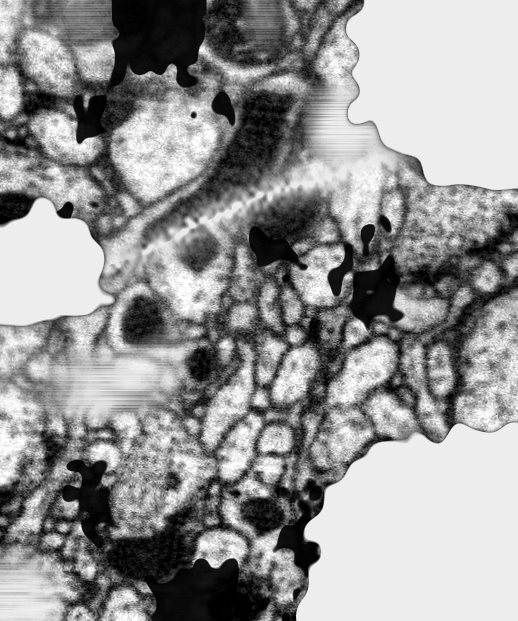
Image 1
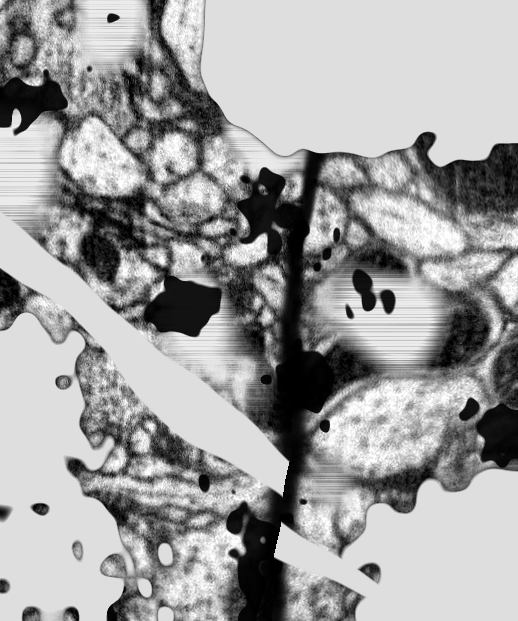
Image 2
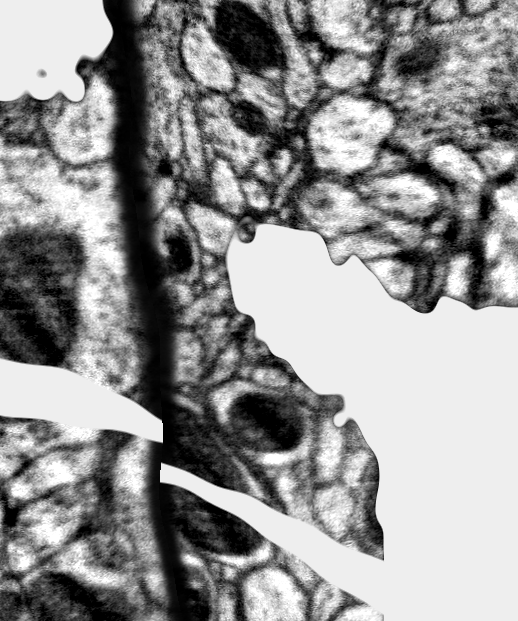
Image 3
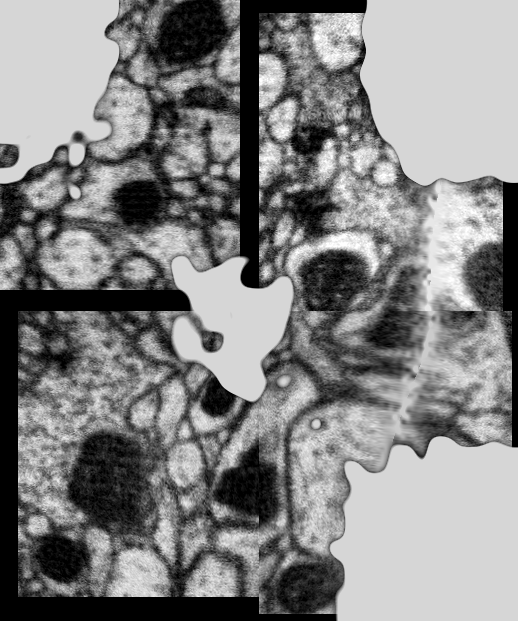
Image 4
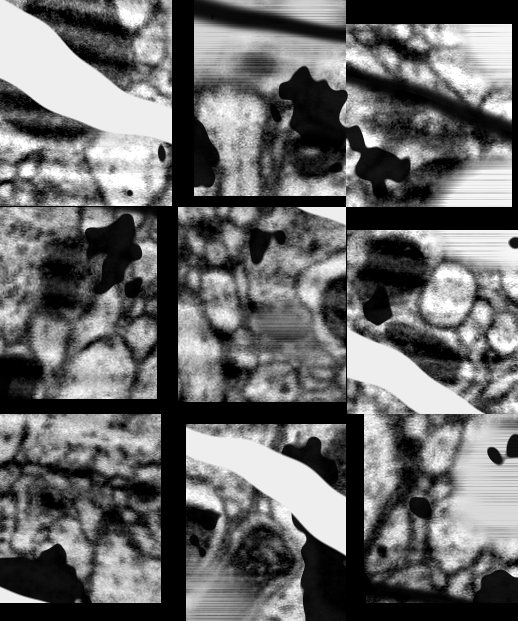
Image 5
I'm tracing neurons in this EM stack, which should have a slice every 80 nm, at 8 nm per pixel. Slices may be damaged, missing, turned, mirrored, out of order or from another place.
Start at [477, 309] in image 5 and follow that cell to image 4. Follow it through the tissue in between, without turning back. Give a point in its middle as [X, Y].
[281, 121]

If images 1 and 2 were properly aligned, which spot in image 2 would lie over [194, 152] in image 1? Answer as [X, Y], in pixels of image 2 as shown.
[376, 401]

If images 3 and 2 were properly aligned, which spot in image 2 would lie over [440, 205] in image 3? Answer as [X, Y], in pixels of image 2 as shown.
[201, 133]

